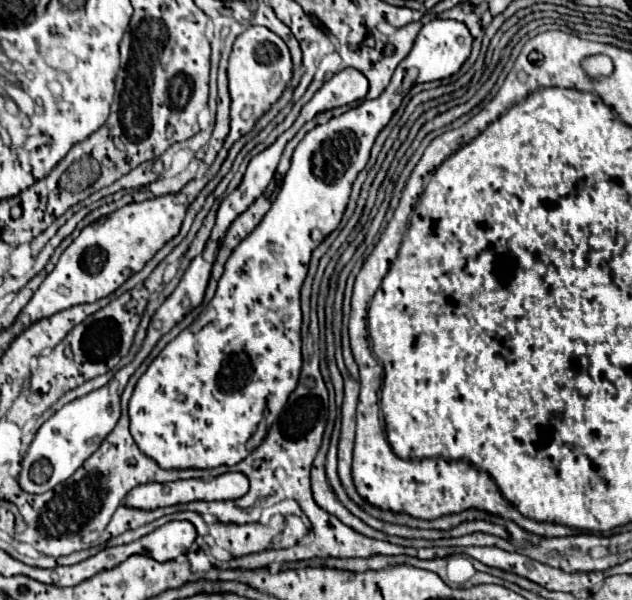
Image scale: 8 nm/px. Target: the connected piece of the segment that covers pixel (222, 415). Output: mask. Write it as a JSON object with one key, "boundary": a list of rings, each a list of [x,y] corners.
{"boundary":[[[432,19],[424,23],[412,51],[396,67],[390,85],[378,99],[362,101],[358,107],[352,107],[340,117],[334,117],[324,125],[316,125],[298,143],[280,193],[258,227],[232,251],[208,309],[174,341],[170,341],[138,379],[128,405],[130,433],[142,453],[152,457],[158,465],[162,465],[162,469],[208,469],[218,465],[236,465],[248,455],[246,441],[256,431],[258,423],[262,419],[266,419],[268,425],[276,421],[288,401],[288,395],[298,383],[302,367],[300,287],[308,273],[312,251],[338,227],[348,205],[352,183],[364,169],[376,135],[390,121],[402,103],[402,97],[414,83],[454,75],[468,59],[470,49],[472,35],[464,23],[454,19]]]}

